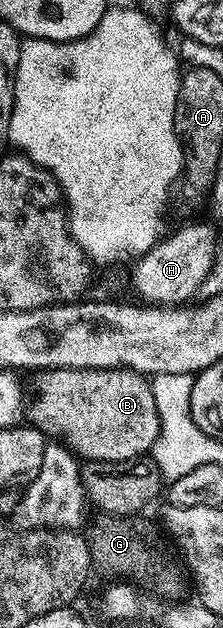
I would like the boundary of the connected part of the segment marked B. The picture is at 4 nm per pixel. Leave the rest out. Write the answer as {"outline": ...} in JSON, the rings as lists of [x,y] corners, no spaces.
{"outline":[[[44,369],[39,372],[40,375],[36,379],[36,396],[32,399],[32,404],[27,404],[26,419],[31,426],[38,428],[45,437],[51,437],[53,440],[59,441],[72,452],[73,455],[84,461],[94,462],[120,462],[129,461],[130,458],[138,458],[147,456],[152,450],[154,441],[160,432],[160,418],[158,417],[158,409],[154,405],[154,393],[152,392],[151,382],[139,371],[129,371],[127,369],[111,369],[111,370],[85,370],[71,371],[69,369]]]}

